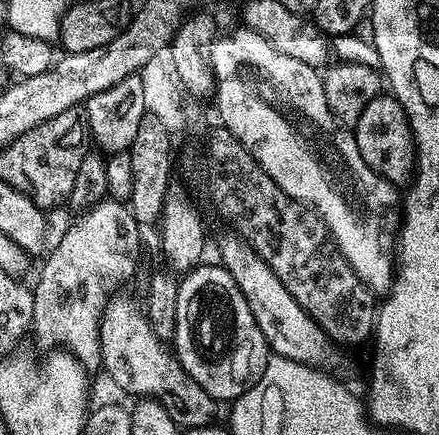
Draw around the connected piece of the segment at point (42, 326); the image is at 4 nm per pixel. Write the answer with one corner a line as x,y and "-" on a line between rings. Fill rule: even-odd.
99,200
83,212
86,213
59,238
58,245
49,249
46,265
38,276
38,285
33,285
32,332
46,346
65,348
85,368
98,370
102,368
98,323
102,320
102,310
108,298
102,279
111,276
114,280
126,280
137,270
143,229
121,200

